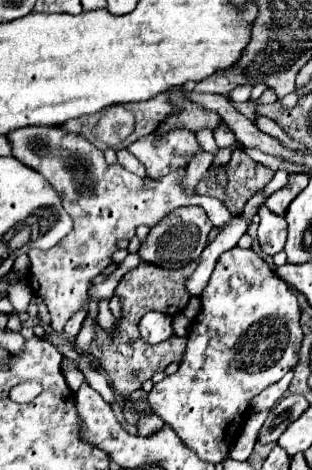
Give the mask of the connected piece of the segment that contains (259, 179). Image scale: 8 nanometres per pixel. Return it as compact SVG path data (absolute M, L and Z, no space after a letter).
M237 148L237 152L233 152L229 164L227 164L227 174L229 174L229 184L225 188L217 186L215 180L215 172L207 172L201 182L197 184L197 194L203 196L215 196L219 198L229 212L233 212L235 216L243 212L245 202L251 198L251 194L259 188L263 188L271 178L273 178L273 170L253 162L241 148Z

